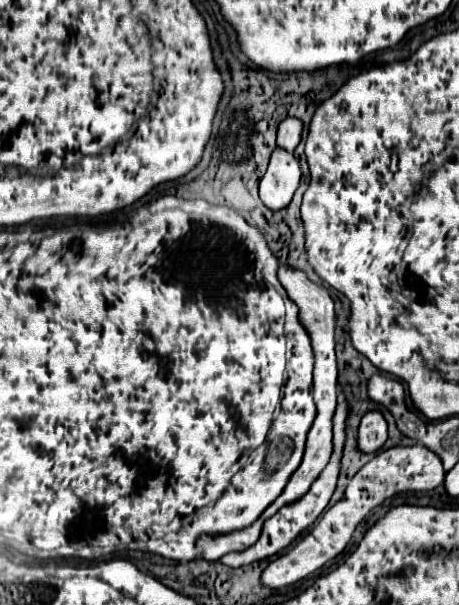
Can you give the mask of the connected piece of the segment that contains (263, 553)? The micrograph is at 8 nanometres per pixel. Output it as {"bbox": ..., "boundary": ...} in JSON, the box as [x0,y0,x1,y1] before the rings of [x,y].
{"bbox":[221,390,347,568],"boundary":[[[339,390],[339,398],[337,398],[335,418],[333,418],[333,432],[335,432],[335,452],[333,452],[333,458],[329,462],[329,466],[321,472],[321,476],[313,482],[311,490],[301,498],[297,500],[295,504],[287,504],[285,508],[281,508],[275,516],[271,516],[265,524],[263,524],[263,532],[257,540],[255,546],[247,548],[245,552],[233,552],[233,554],[227,554],[221,558],[223,564],[231,566],[231,568],[239,568],[239,566],[247,566],[247,564],[253,564],[257,560],[263,560],[263,558],[269,558],[269,556],[275,556],[279,554],[281,550],[285,550],[303,530],[307,530],[317,518],[319,514],[327,508],[331,496],[333,496],[333,490],[335,490],[335,484],[337,484],[337,478],[339,478],[339,466],[341,466],[341,454],[343,454],[343,444],[345,444],[345,418],[347,418],[347,402],[343,398],[343,392]]]}

